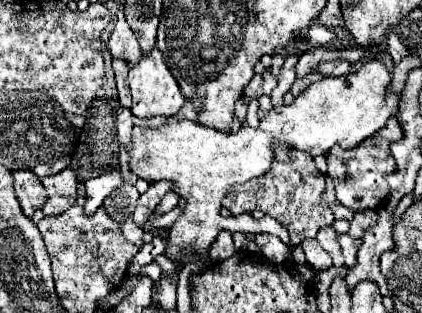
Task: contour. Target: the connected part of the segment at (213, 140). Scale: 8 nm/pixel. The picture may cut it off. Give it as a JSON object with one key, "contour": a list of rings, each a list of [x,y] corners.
{"contour":[[[372,59],[372,61],[368,61],[366,65],[362,65],[358,71],[354,71],[354,73],[348,73],[348,75],[342,75],[342,77],[326,77],[326,79],[322,79],[322,81],[316,81],[316,83],[312,83],[308,89],[304,89],[294,101],[292,101],[292,105],[282,105],[282,109],[280,111],[268,111],[268,113],[264,113],[262,115],[262,119],[260,119],[260,127],[258,129],[254,129],[254,127],[250,127],[250,125],[246,125],[246,123],[242,123],[242,127],[236,131],[236,133],[230,133],[230,135],[226,135],[226,133],[220,133],[220,131],[216,131],[216,129],[210,129],[210,127],[204,127],[204,125],[200,125],[200,123],[194,123],[194,121],[186,121],[186,119],[168,119],[166,121],[166,125],[162,125],[162,127],[156,127],[156,129],[150,129],[150,127],[134,127],[134,131],[132,131],[132,147],[128,149],[128,153],[130,153],[130,171],[134,173],[134,175],[138,175],[140,179],[144,179],[144,181],[148,181],[148,183],[156,183],[156,181],[162,181],[162,179],[166,179],[166,181],[172,181],[172,191],[178,195],[178,197],[182,197],[184,199],[184,203],[186,203],[186,207],[184,207],[184,213],[182,213],[182,219],[186,219],[186,221],[194,221],[196,219],[196,223],[176,223],[174,225],[174,229],[170,229],[170,235],[168,235],[168,245],[166,245],[166,257],[168,259],[174,259],[174,257],[178,257],[178,253],[190,253],[190,255],[194,255],[194,253],[204,253],[204,251],[208,251],[208,247],[214,243],[214,239],[218,237],[218,234],[222,230],[227,230],[231,233],[241,232],[241,233],[259,233],[260,231],[260,221],[262,219],[255,219],[248,214],[242,214],[242,216],[230,216],[223,217],[220,214],[220,210],[222,208],[222,199],[224,195],[226,195],[228,191],[228,187],[232,187],[234,183],[246,183],[246,181],[250,181],[252,177],[262,177],[262,173],[266,173],[266,169],[270,169],[270,163],[272,163],[272,157],[274,157],[274,153],[272,153],[272,143],[276,141],[276,143],[286,143],[286,145],[290,145],[290,149],[294,147],[294,149],[300,149],[300,151],[306,151],[306,153],[310,153],[312,157],[316,157],[316,155],[324,155],[332,145],[336,145],[336,143],[340,143],[344,149],[350,149],[350,147],[356,147],[362,139],[366,139],[366,137],[370,137],[370,133],[376,133],[378,129],[382,129],[382,127],[386,127],[386,123],[388,123],[388,119],[390,117],[394,117],[394,115],[398,115],[398,105],[400,105],[400,95],[396,95],[396,93],[386,93],[386,89],[388,89],[388,85],[390,85],[390,71],[386,69],[386,65],[382,63],[382,61],[376,61],[376,59]]]}

